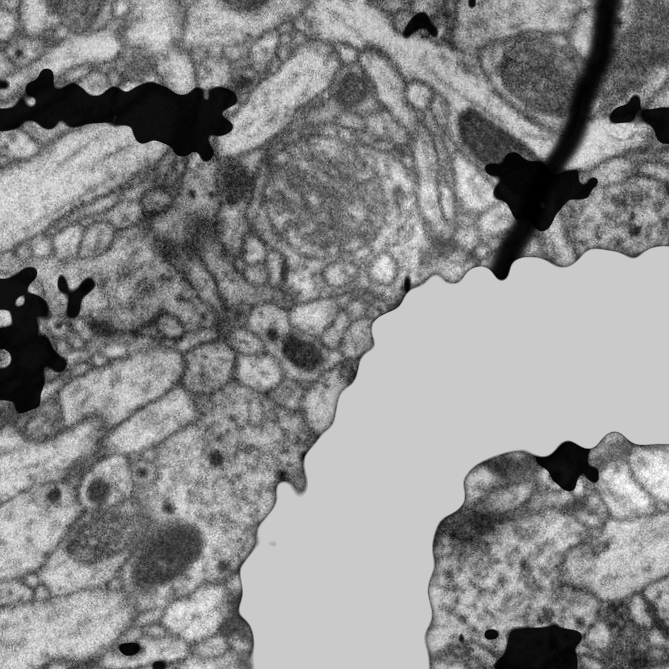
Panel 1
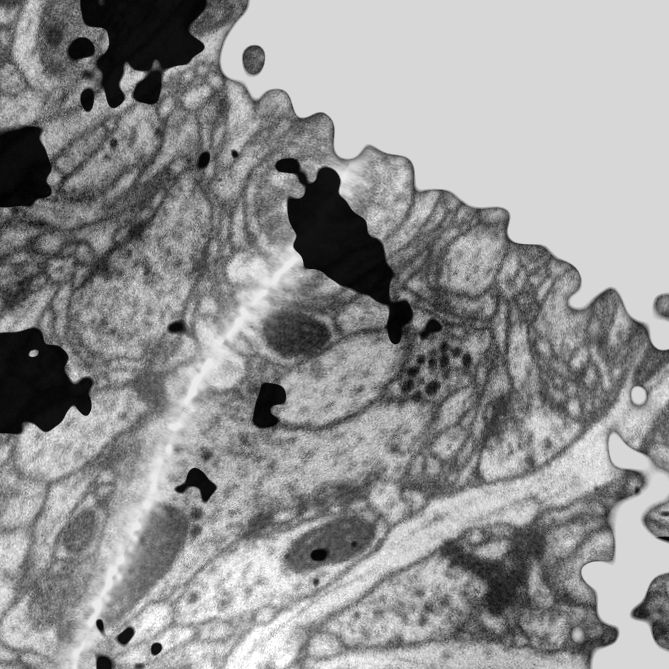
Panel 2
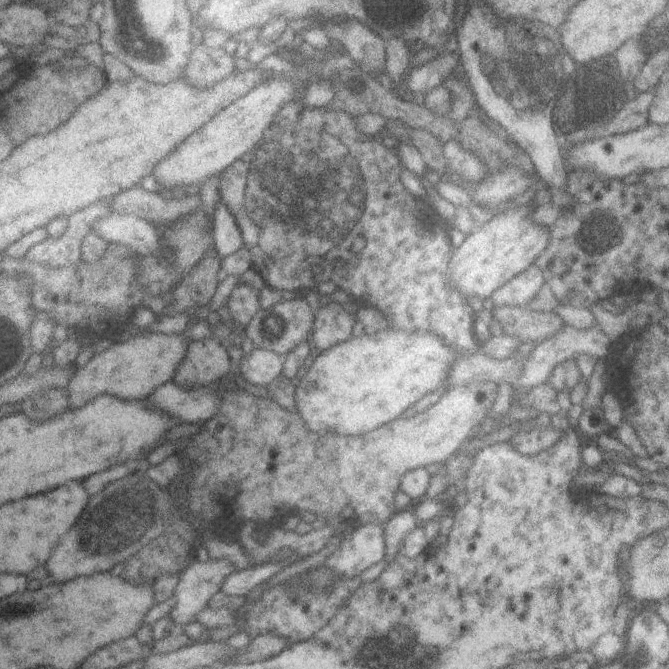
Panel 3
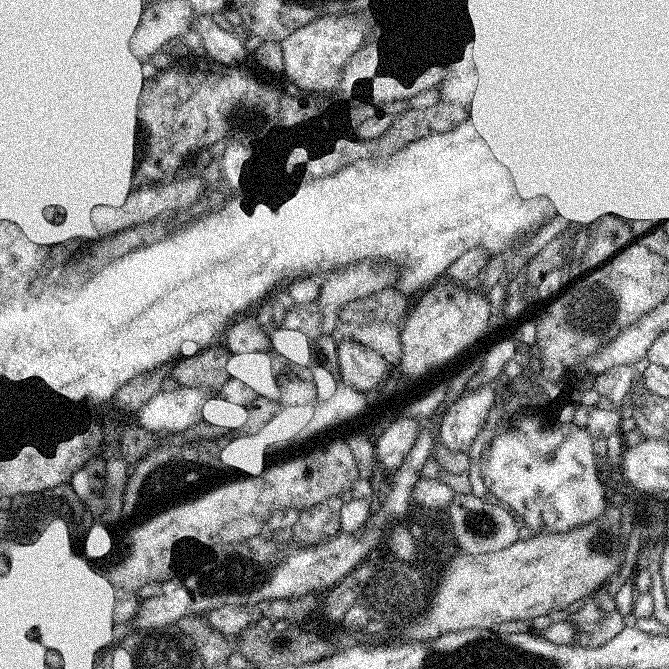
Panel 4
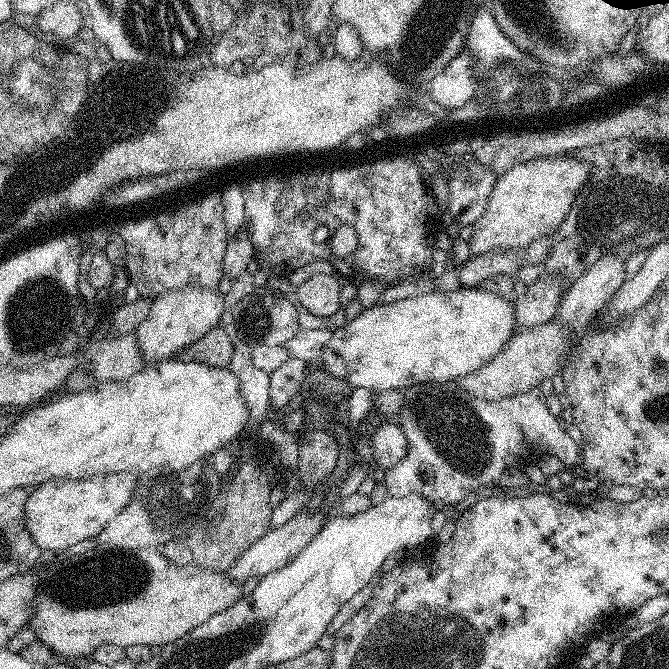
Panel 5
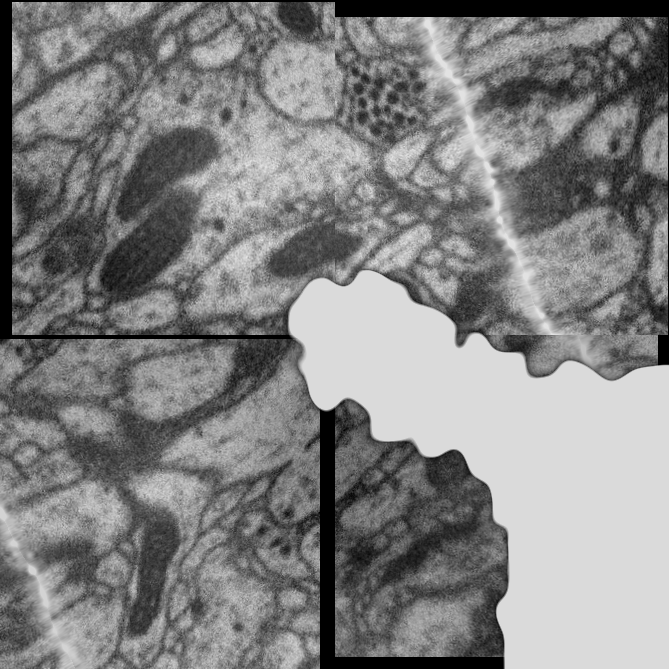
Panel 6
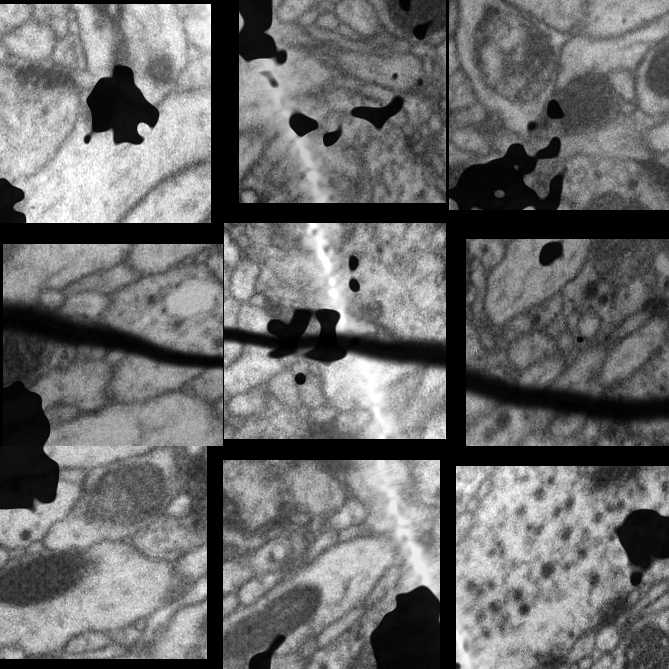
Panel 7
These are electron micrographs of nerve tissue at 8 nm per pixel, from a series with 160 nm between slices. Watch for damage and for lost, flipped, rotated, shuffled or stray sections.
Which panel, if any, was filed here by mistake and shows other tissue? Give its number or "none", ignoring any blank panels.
none

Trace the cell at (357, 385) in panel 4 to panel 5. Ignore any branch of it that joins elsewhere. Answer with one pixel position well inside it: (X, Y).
(319, 294)

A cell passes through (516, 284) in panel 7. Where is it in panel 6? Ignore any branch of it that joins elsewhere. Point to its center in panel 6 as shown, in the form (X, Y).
(85, 637)

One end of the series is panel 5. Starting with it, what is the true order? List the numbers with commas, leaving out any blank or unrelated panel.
5, 7, 3, 1, 2, 6, 4

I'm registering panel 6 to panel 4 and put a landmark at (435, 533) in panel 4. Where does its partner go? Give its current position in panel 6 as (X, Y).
(432, 240)

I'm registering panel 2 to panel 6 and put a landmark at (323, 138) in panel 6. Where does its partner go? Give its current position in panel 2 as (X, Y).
(324, 445)

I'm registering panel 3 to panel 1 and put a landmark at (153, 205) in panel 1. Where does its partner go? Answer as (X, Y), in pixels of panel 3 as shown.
(141, 201)

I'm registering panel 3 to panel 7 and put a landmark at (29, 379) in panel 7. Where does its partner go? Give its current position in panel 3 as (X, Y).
(23, 366)

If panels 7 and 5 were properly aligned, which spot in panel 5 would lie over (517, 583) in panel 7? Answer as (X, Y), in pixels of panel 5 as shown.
(507, 583)

